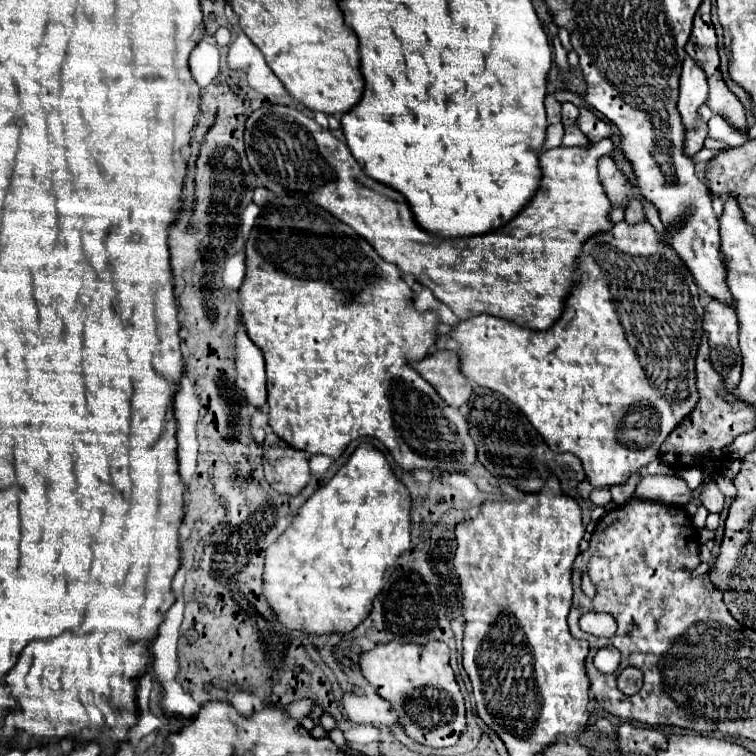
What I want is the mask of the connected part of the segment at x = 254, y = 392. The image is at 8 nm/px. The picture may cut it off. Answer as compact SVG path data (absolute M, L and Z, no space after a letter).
M243 324L237 326L237 380L235 384L245 392L245 398L257 410L267 404L265 388L265 362L261 350L249 340Z

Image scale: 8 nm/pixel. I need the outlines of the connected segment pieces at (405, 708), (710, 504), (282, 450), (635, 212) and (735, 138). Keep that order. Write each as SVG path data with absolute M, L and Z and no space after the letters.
M445 642L429 644L381 644L361 654L361 672L381 698L391 702L399 714L399 724L407 734L433 748L453 746L465 728L465 704L449 666L449 646Z
M707 484L701 490L701 504L709 512L721 512L723 510L723 504L725 504L725 498L723 498L723 494L719 492L719 488L715 484Z
M267 434L263 442L263 466L271 488L285 496L299 496L311 480L307 454L291 448L277 434Z
M631 202L631 206L625 210L625 222L627 224L639 224L643 220L645 220L645 216L643 216L641 204L639 202Z
M713 116L709 120L709 138L721 140L721 142L725 142L729 146L741 146L747 140L745 134L737 132L735 128L731 128L721 116Z

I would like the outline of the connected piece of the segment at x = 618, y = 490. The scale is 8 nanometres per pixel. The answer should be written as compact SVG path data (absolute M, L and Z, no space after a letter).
M638 471L632 474L626 483L610 487L612 500L614 500L617 506L621 506L634 495L641 478L642 475Z

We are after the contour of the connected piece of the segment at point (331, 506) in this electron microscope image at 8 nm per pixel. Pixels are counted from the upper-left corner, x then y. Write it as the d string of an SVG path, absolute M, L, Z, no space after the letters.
M363 442L357 446L357 450L349 456L349 460L337 470L337 474L331 478L331 482L327 482L325 486L317 488L313 492L313 496L301 506L299 514L295 516L295 520L291 522L291 526L281 534L281 538L271 544L265 550L265 596L271 604L271 610L275 612L275 616L289 628L289 630L299 630L303 634L329 634L329 632L351 632L361 620L365 620L365 616L371 612L371 604L373 598L377 596L377 592L381 592L381 588L385 586L387 578L393 574L395 562L397 558L411 546L411 494L409 490L399 482L399 478L395 476L391 464L387 462L385 454L381 450L377 450L371 442Z

